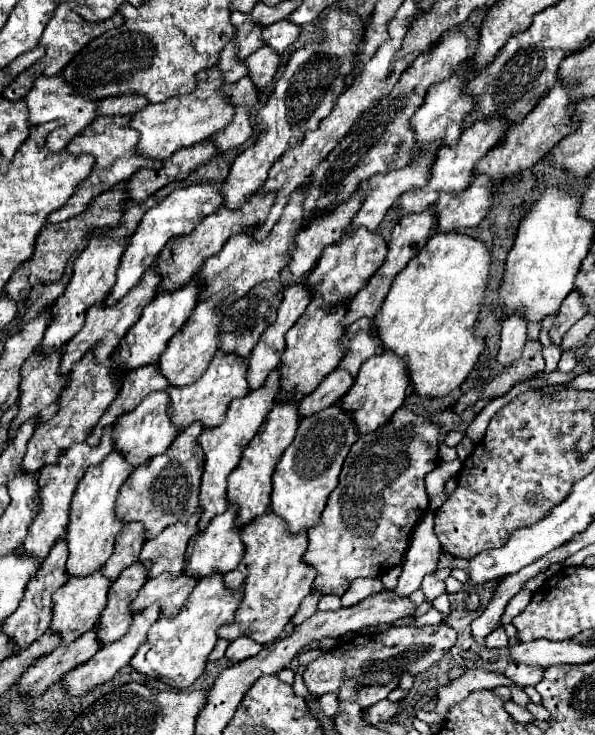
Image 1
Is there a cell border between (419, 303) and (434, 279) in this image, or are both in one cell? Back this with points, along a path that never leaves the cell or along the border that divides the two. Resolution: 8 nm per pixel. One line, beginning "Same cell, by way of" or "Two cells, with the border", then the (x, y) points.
Same cell, by way of (422, 289)

